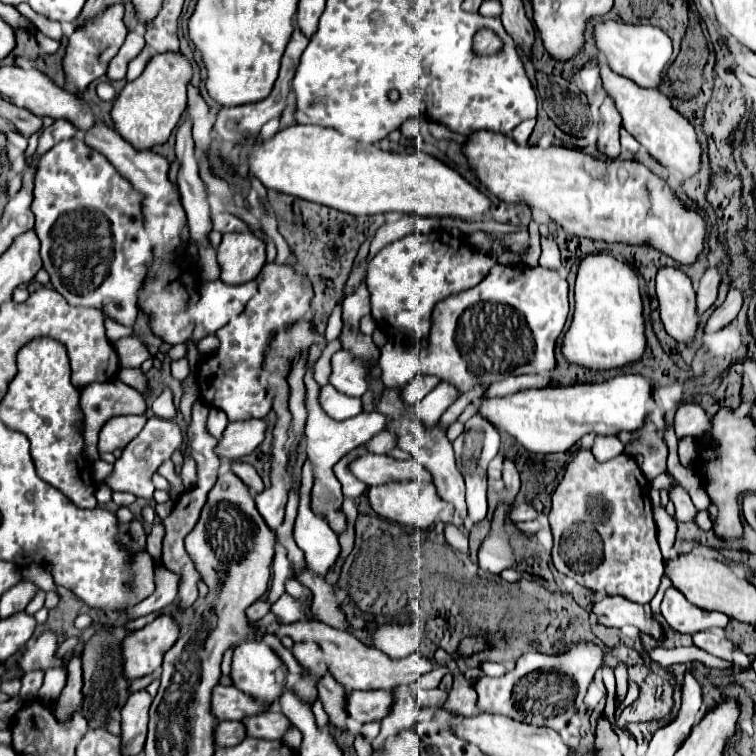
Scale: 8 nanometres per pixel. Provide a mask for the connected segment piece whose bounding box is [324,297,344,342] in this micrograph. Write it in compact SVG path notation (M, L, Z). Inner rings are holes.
M344 297L340 299L337 306L333 310L332 314L330 315L327 323L327 327L325 330L325 338L328 342L335 340L338 338L338 335L340 335L340 332L343 327L342 319L341 319L341 313L342 313L342 301Z

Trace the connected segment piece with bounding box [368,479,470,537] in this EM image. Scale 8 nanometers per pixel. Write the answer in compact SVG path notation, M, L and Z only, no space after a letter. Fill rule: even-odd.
M412 479L412 481L392 481L384 485L374 485L368 489L368 501L372 511L388 521L396 521L400 525L418 525L420 529L428 529L432 523L442 521L442 523L456 525L466 537L470 535L470 527L466 527L464 523L462 525L456 523L454 507L438 495L436 485L432 481Z

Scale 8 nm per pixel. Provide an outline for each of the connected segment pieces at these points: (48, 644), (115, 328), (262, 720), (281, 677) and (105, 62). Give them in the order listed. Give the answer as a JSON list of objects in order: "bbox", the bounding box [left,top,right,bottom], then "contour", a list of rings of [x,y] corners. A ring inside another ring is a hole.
[{"bbox":[20,631,62,673],"contour":[[[44,631],[40,637],[32,637],[26,645],[26,651],[20,659],[20,669],[24,673],[36,671],[36,669],[50,669],[62,665],[62,659],[56,659],[54,653],[58,649],[56,635],[52,631]]]},{"bbox":[106,319,134,341],"contour":[[[106,319],[106,333],[108,333],[108,339],[110,341],[116,341],[116,339],[122,339],[122,337],[132,337],[134,331],[132,329],[126,329],[124,325],[118,325],[110,319]]]},{"bbox":[242,711,290,739],"contour":[[[274,711],[244,717],[242,723],[246,727],[248,737],[260,737],[260,739],[280,739],[290,727],[290,721],[282,713]]]},{"bbox":[230,641,288,705],"contour":[[[244,641],[234,649],[232,671],[230,671],[232,685],[242,693],[246,693],[248,697],[252,697],[254,701],[262,705],[278,701],[286,689],[286,677],[288,677],[288,667],[284,665],[282,659],[278,659],[278,655],[274,655],[272,647],[262,645],[262,641]]]},{"bbox":[64,3,128,95],"contour":[[[118,3],[110,9],[106,9],[106,13],[102,13],[102,17],[98,17],[98,21],[92,21],[90,25],[86,25],[86,29],[76,29],[70,35],[70,43],[68,43],[66,55],[64,55],[64,73],[66,73],[66,85],[72,85],[78,95],[82,95],[92,81],[106,75],[110,61],[122,47],[126,33],[128,33],[122,23],[122,17],[124,17],[124,5]]]}]

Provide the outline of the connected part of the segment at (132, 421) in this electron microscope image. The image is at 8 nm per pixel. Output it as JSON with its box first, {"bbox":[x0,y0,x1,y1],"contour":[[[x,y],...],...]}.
{"bbox":[98,415,146,453],"contour":[[[120,415],[108,419],[98,435],[100,437],[98,451],[112,453],[116,449],[124,449],[142,431],[144,423],[146,423],[144,415]]]}

